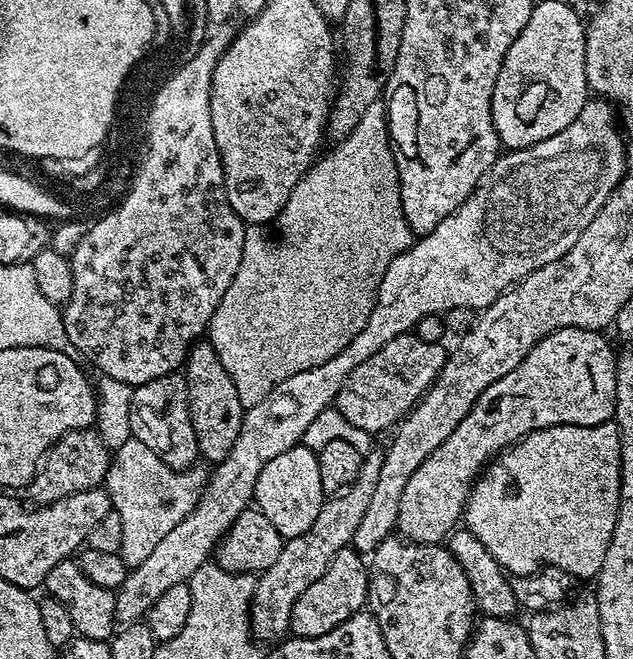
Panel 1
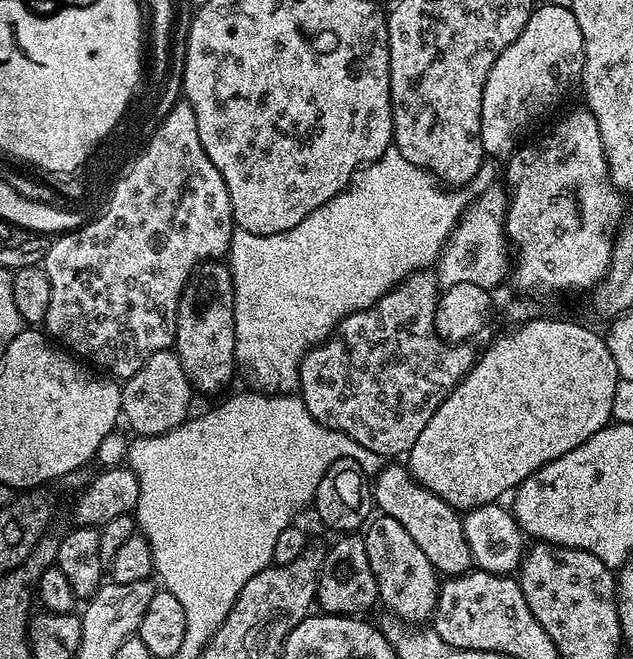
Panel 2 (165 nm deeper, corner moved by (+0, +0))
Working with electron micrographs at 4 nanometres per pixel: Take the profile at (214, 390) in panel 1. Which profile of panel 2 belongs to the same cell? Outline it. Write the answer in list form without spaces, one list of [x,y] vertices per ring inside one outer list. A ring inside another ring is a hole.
[[[205,262],[193,272],[180,295],[176,311],[176,342],[174,351],[186,370],[186,378],[193,389],[200,392],[220,392],[232,375],[238,372],[236,363],[236,335],[234,334],[234,282],[232,269],[224,262]]]

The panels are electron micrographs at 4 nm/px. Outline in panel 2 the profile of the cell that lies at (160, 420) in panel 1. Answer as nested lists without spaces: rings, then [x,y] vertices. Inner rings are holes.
[[[175,351],[159,352],[150,354],[142,370],[138,370],[138,374],[134,374],[129,380],[123,381],[120,390],[120,411],[123,419],[125,421],[128,419],[128,424],[133,428],[136,436],[157,436],[174,430],[189,419],[188,407],[192,404],[192,396],[194,397],[194,389],[186,378],[186,370],[182,370],[182,362],[177,358]]]

